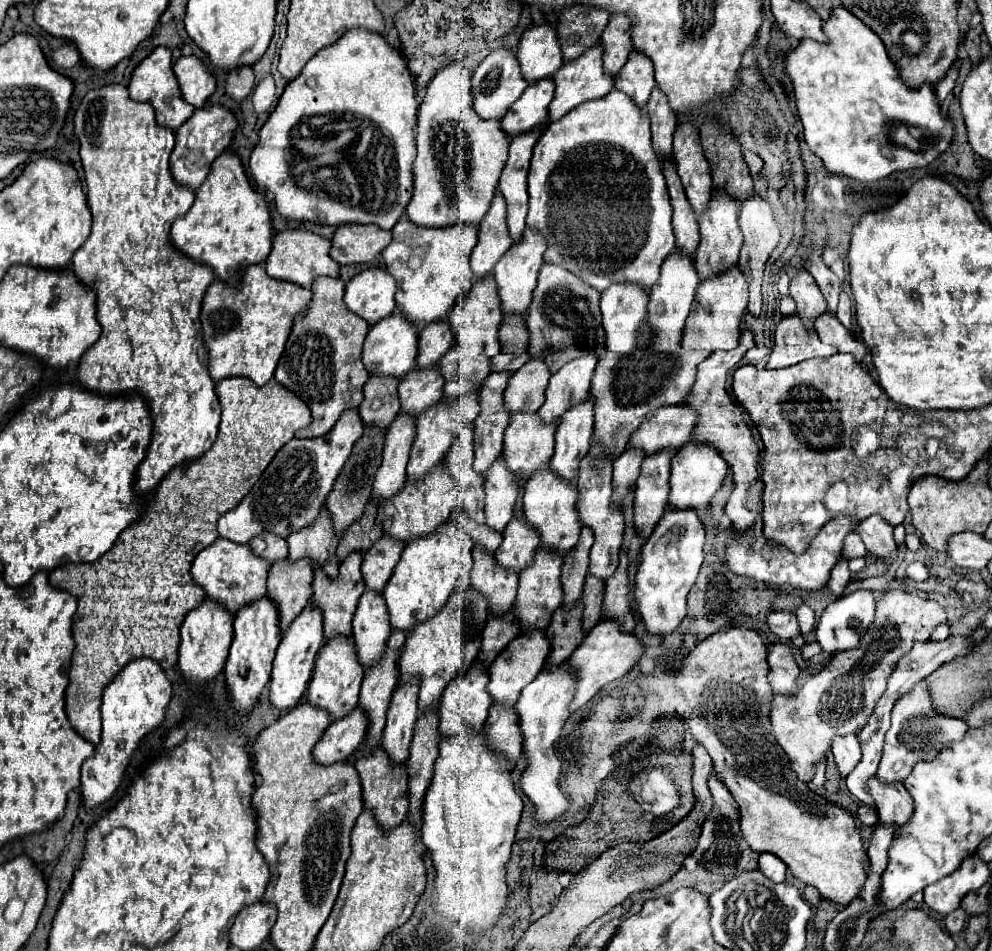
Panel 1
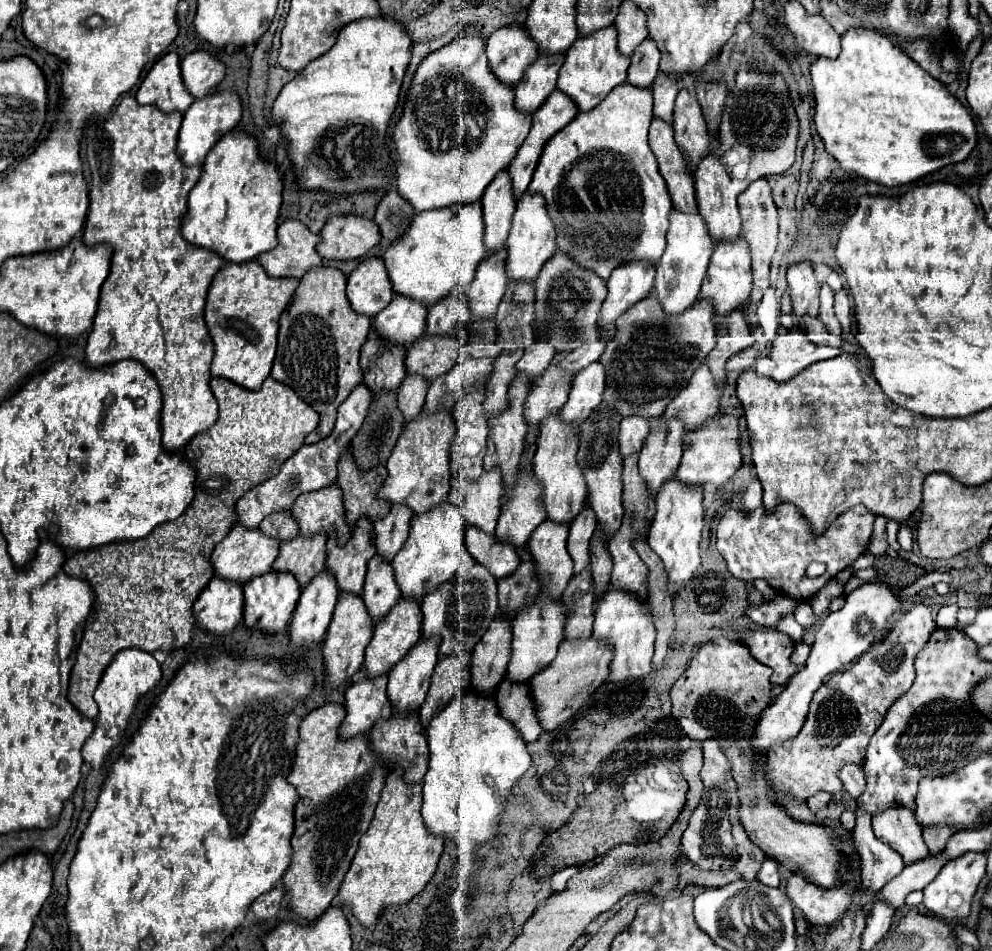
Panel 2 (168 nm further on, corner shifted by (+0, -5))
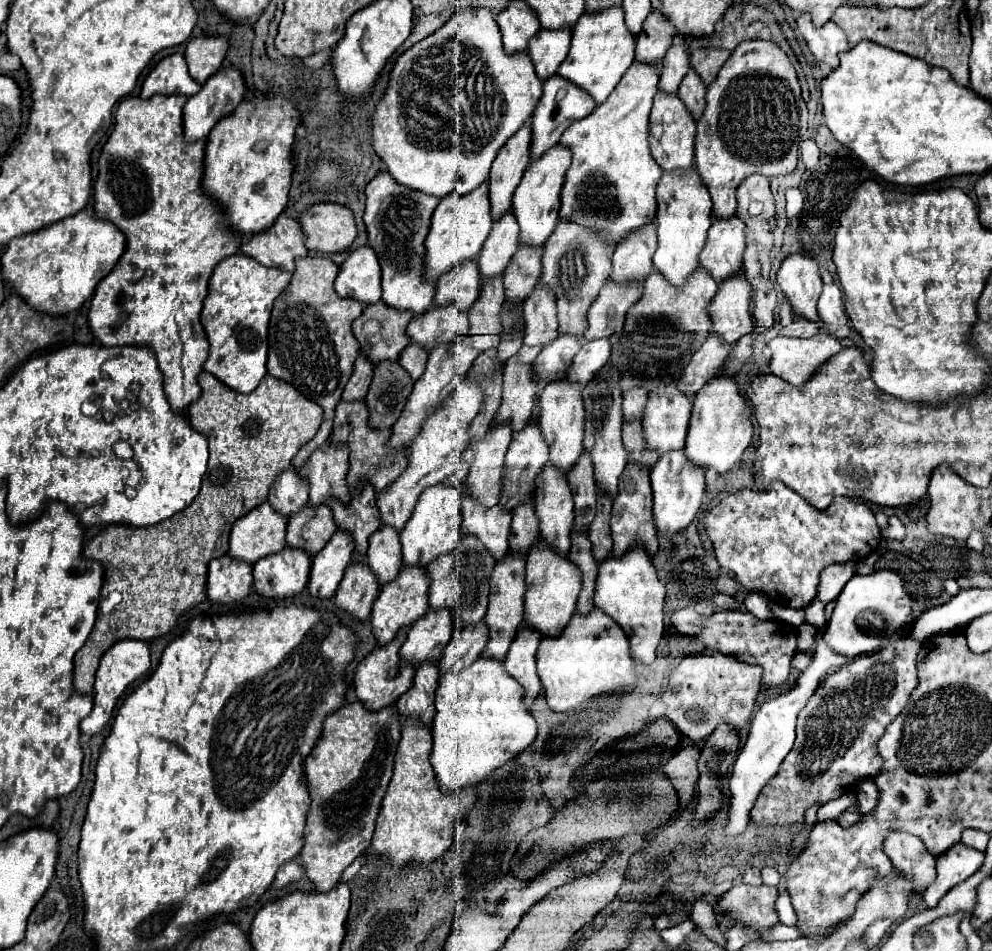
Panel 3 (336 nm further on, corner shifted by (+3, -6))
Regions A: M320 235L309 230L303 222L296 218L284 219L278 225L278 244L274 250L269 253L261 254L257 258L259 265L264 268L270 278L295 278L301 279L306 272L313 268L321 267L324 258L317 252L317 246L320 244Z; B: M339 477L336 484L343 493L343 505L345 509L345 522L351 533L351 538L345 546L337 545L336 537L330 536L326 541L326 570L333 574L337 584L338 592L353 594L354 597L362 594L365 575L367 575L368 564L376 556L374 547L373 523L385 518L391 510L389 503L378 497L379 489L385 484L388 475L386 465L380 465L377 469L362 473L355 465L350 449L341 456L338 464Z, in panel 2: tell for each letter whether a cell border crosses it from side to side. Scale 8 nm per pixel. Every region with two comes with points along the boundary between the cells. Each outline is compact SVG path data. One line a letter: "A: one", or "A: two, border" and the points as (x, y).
A: one
B: two, border (372, 523), (366, 517), (361, 517), (352, 531)

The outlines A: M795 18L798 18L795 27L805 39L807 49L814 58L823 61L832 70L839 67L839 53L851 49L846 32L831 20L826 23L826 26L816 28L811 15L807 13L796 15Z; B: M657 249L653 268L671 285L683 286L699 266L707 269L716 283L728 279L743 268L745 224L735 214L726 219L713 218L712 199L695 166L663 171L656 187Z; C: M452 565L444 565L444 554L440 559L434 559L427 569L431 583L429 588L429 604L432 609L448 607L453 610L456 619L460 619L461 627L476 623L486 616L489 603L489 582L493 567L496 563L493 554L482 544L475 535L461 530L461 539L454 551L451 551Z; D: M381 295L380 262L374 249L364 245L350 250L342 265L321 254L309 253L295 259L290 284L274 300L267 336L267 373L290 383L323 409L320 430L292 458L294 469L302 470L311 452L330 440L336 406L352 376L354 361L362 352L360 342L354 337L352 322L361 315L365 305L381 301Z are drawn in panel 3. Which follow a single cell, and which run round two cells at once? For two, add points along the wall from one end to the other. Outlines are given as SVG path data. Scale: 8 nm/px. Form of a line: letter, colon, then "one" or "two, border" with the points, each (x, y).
A: one
B: two, border (714, 219), (706, 233), (704, 244), (698, 255), (699, 265)
C: one
D: two, border (339, 265), (333, 282), (333, 288), (341, 296), (356, 298), (364, 306)

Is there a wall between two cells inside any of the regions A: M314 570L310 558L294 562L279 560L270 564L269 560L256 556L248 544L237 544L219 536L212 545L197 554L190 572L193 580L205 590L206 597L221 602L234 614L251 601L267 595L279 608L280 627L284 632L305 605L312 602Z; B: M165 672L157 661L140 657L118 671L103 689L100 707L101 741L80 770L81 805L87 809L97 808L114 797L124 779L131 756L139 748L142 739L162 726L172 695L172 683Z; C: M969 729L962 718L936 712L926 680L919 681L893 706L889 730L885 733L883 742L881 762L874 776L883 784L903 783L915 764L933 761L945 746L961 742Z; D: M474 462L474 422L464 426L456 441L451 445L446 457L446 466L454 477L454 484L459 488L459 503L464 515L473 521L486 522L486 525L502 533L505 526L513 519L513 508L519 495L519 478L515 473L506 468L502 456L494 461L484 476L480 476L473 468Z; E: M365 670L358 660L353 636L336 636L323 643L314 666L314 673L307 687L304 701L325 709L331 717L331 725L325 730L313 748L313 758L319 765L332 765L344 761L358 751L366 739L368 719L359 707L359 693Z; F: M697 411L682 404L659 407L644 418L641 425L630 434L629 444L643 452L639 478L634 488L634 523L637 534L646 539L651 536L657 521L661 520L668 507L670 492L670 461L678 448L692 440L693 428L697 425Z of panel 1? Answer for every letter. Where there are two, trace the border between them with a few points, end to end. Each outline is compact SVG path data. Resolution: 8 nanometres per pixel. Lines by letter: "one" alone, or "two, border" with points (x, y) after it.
A: two, border (271, 564), (265, 581), (266, 594)
B: one
C: one
D: two, border (483, 477), (483, 513), (485, 521)
E: two, border (357, 704), (344, 717), (332, 721)
F: two, border (677, 449), (673, 447), (670, 450), (657, 451), (654, 454), (644, 456)

